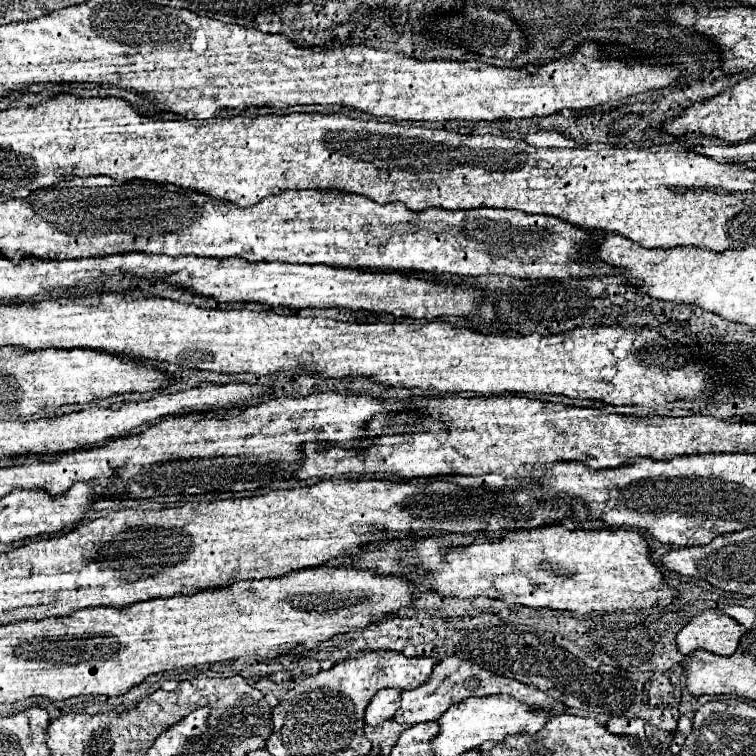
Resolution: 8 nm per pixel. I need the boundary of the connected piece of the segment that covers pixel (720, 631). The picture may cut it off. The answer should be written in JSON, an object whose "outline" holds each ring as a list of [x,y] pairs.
{"outline":[[[706,610],[680,630],[676,646],[684,656],[690,656],[694,650],[708,650],[718,656],[730,656],[736,652],[744,632],[746,628],[724,612]]]}

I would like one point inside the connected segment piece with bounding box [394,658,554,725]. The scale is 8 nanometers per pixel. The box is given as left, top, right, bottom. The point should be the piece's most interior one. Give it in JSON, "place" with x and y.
{"place":[452,680]}

